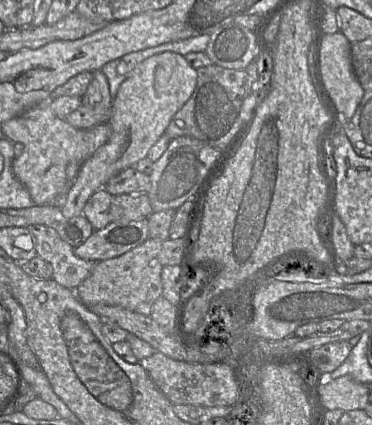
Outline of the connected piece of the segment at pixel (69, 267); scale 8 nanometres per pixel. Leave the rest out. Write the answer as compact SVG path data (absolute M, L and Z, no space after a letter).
M36 224L28 228L36 239L37 256L52 267L52 279L65 288L75 290L97 262L77 257L74 248L61 239L55 226Z

